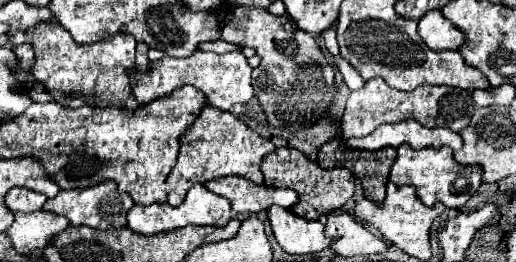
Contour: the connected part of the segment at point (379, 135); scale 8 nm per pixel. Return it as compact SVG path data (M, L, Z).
M401 122L401 124L379 126L371 134L357 140L345 138L345 144L365 150L381 150L385 146L399 148L401 144L409 144L411 148L435 148L435 150L449 146L453 150L459 150L463 146L463 138L451 130L425 128L419 122Z

